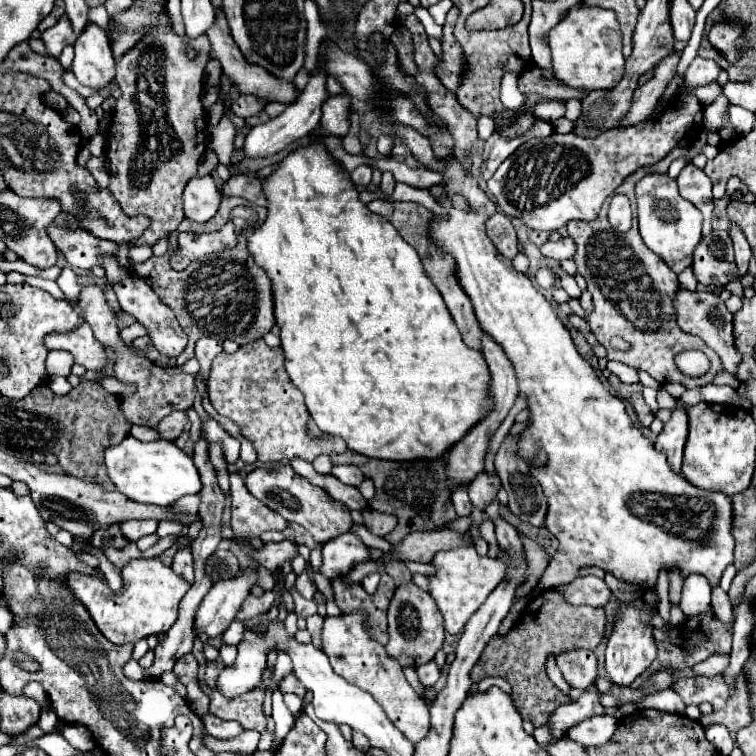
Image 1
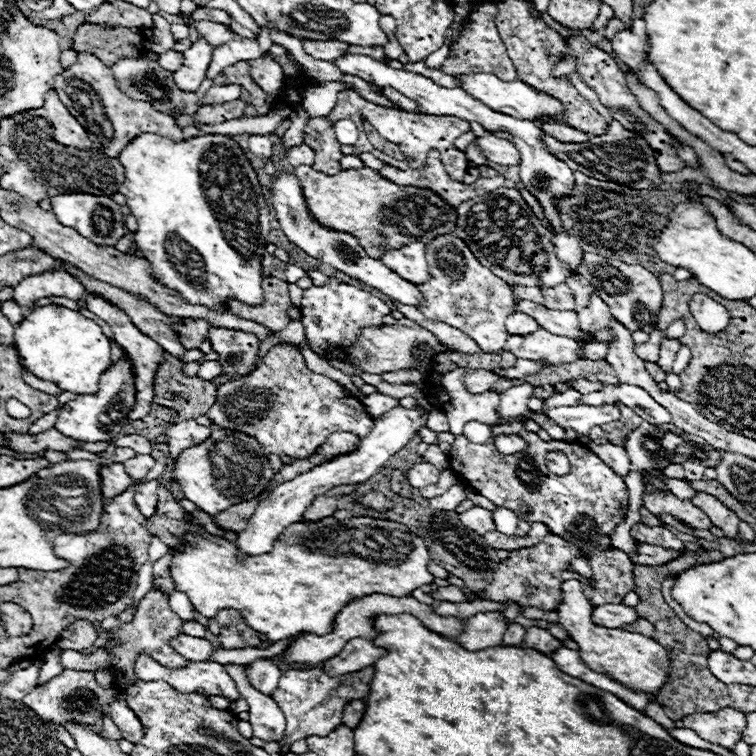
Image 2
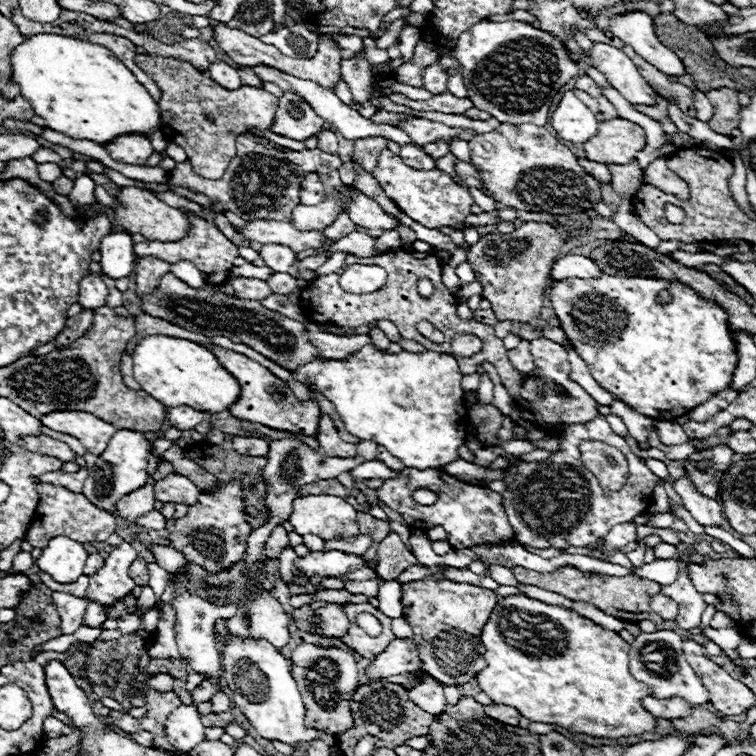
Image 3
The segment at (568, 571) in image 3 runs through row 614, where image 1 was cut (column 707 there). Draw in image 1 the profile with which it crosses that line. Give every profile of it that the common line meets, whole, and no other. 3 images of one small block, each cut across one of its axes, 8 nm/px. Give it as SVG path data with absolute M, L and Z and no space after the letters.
M712 610L686 618L682 634L694 644L692 650L684 650L688 666L698 664L712 654L730 654L732 650L732 632L726 630Z

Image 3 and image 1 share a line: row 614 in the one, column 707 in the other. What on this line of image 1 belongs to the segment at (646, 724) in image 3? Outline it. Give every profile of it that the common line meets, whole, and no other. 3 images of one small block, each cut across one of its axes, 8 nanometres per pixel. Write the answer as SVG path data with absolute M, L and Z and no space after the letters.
M388 114L384 118L404 138L416 160L420 160L430 170L442 172L448 178L444 186L450 192L464 194L470 202L470 212L464 212L452 208L452 204L446 198L442 198L438 204L448 208L450 216L448 220L432 220L430 232L434 244L438 244L440 250L454 256L460 284L464 286L464 292L474 304L480 328L504 348L506 356L514 364L520 394L528 396L532 424L524 430L528 438L520 442L520 454L524 454L524 458L532 458L532 450L536 450L536 446L544 446L548 454L548 466L544 466L544 470L536 470L536 480L542 484L542 490L548 498L546 528L558 538L560 546L558 552L552 556L546 572L538 580L536 592L550 590L558 584L576 580L578 570L586 566L598 566L604 572L614 574L618 580L634 582L640 586L646 584L650 590L656 588L660 570L678 570L684 578L688 578L690 574L702 574L708 578L712 588L718 586L722 572L726 570L726 566L734 562L734 512L730 496L692 486L682 474L676 474L670 468L666 454L654 450L654 442L632 424L630 416L626 414L624 402L602 386L590 362L578 354L568 328L556 316L552 304L532 286L526 274L516 272L512 268L512 260L504 258L496 250L492 240L484 234L484 222L488 216L496 212L496 206L478 188L474 176L454 156L438 160L432 152L428 138L424 138L416 130L392 122Z

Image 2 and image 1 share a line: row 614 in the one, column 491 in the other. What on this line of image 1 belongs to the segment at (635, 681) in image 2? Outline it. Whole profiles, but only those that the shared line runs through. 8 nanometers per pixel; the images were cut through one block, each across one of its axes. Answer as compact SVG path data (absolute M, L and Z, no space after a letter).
M464 546L464 548L452 548L452 550L436 554L432 564L436 564L438 572L432 578L428 578L430 594L436 600L436 606L444 616L446 632L460 634L468 618L484 604L488 594L504 580L506 562L492 560L488 556L478 556L474 546Z

